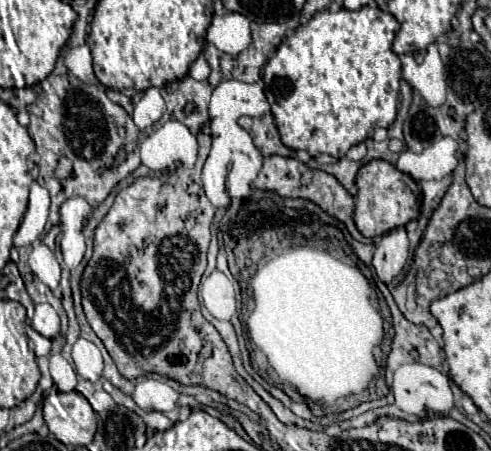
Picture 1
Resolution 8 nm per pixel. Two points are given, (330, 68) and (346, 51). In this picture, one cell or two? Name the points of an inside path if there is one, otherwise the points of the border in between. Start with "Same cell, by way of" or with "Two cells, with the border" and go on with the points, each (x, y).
Same cell, by way of (334, 70)

